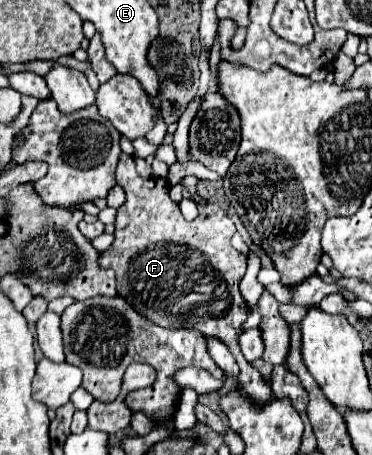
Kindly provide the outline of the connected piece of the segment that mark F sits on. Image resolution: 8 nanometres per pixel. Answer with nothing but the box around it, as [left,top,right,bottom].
[99,154,271,404]

